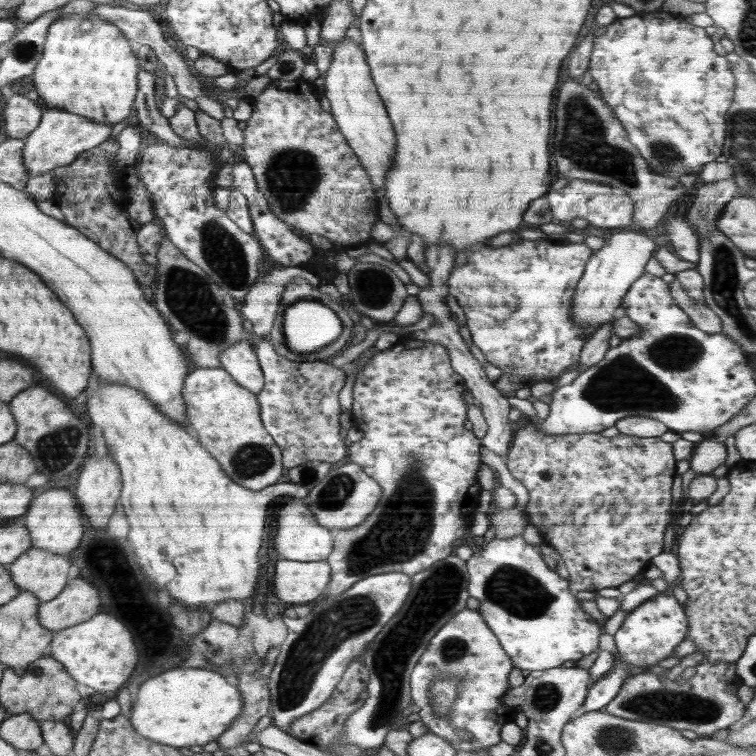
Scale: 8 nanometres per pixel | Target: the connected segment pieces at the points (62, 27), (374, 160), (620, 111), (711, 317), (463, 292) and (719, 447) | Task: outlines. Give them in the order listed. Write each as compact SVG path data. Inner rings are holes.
M94 13L70 14L56 19L48 27L41 59L31 75L39 101L44 107L56 107L57 110L64 110L113 126L124 121L133 110L140 69L137 57L133 43L114 23Z
M347 35L336 41L330 67L321 76L321 80L325 82L325 96L330 101L331 114L338 131L345 137L349 148L369 175L373 190L383 190L384 174L387 174L390 158L394 154L394 132L385 106L376 94L363 47Z
M660 10L642 14L640 18L617 18L608 26L600 25L594 34L588 71L598 84L602 99L612 107L648 167L655 174L679 179L682 175L700 173L702 165L722 154L725 116L732 104L735 76L728 59L714 52L714 43L704 28L696 28L680 15L670 14Z
M674 279L669 284L669 288L674 302L690 317L694 326L708 334L722 332L722 322L720 322L719 316L710 310L704 309L700 303L694 302L686 294L678 279Z
M552 239L542 242L542 240L537 240L532 244L530 240L522 242L522 244L514 244L514 246L504 246L504 248L486 248L486 250L478 250L470 256L468 260L461 267L454 267L450 278L448 278L448 292L454 298L456 302L462 307L467 320L467 326L470 330L471 338L473 343L476 344L478 348L484 354L484 358L494 364L502 370L503 374L510 374L510 376L536 376L536 382L551 381L552 379L560 376L566 368L574 366L580 360L581 350L586 344L587 339L590 337L590 333L582 329L580 325L576 325L572 321L572 298L574 298L574 292L576 292L576 287L578 282L580 282L580 277L584 274L584 269L586 268L586 263L588 259L591 258L593 250L591 250L584 242L581 244L573 244L569 240L561 242L560 244L548 244L548 242L557 242ZM504 326L508 326L508 346L504 346L504 340L506 340L506 334L504 334Z
M709 437L697 444L689 458L690 470L700 475L710 474L718 466L726 463L728 448L724 444L711 440Z

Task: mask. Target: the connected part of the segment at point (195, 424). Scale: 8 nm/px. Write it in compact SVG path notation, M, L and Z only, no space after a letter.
M197 367L184 380L182 397L186 403L186 419L188 426L196 434L196 439L222 466L222 470L240 486L258 491L278 482L282 476L281 448L264 428L260 416L260 404L255 394L239 386L234 378L222 367Z

